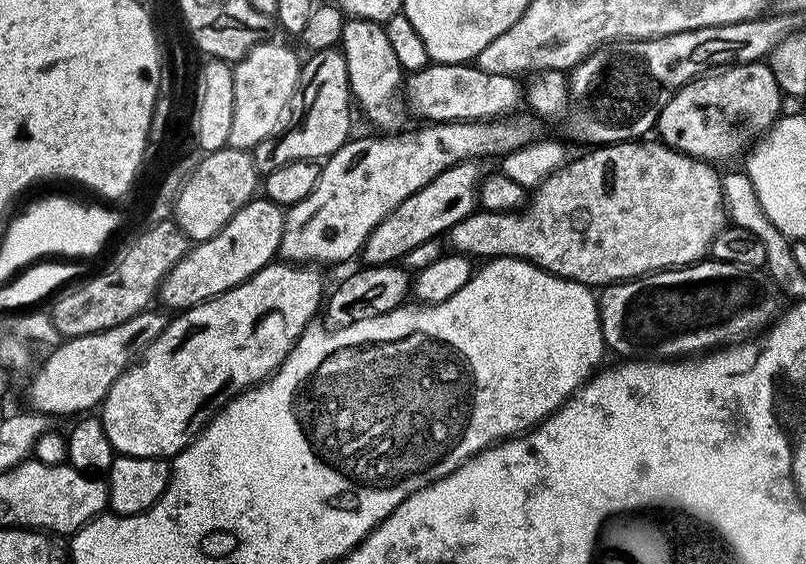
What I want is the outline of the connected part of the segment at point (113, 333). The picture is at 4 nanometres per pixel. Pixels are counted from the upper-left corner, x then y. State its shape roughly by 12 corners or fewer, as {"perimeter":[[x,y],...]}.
{"perimeter":[[145,310],[51,349],[28,384],[49,418],[103,405],[162,334]]}

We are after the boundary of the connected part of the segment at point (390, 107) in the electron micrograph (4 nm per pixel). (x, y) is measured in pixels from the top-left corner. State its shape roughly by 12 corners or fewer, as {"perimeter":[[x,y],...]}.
{"perimeter":[[345,19],[338,44],[355,107],[403,129],[402,69],[384,25]]}

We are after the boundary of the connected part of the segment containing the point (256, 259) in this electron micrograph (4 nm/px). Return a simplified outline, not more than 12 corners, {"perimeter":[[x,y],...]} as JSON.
{"perimeter":[[253,198],[160,284],[181,312],[279,253],[285,211]]}

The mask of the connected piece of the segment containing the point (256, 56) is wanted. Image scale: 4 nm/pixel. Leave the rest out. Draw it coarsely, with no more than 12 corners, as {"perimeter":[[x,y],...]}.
{"perimeter":[[261,42],[235,61],[229,148],[273,139],[301,57]]}

